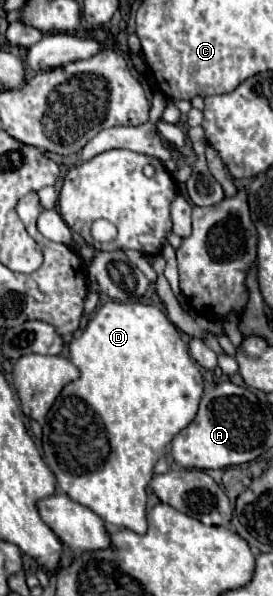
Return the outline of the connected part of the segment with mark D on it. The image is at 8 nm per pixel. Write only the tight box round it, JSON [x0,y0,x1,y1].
[43,300,203,533]

